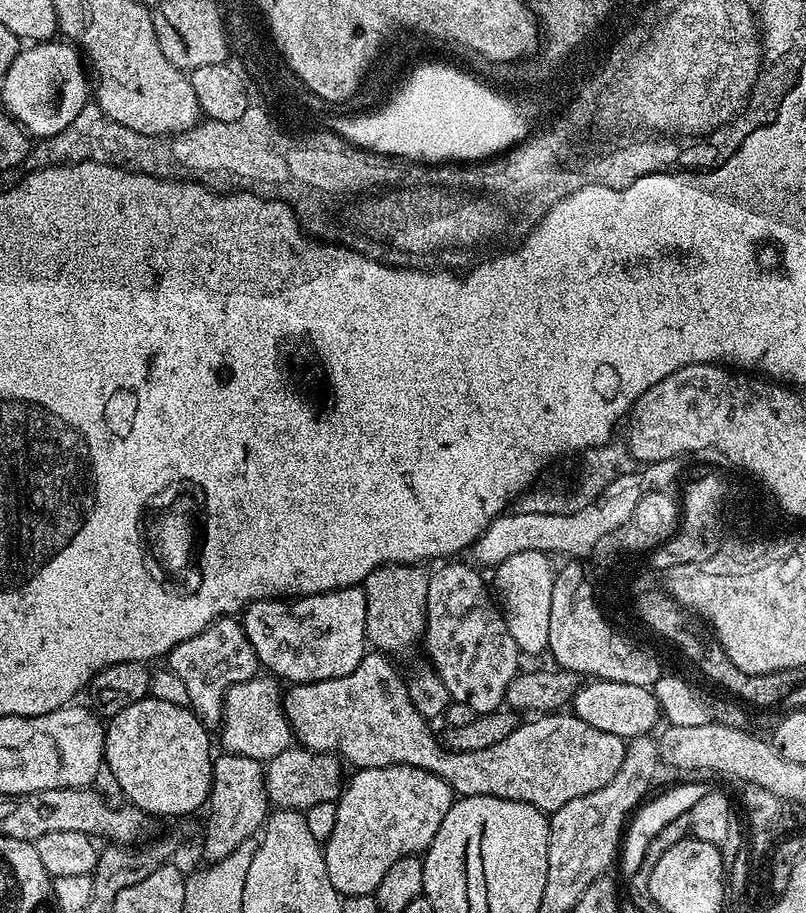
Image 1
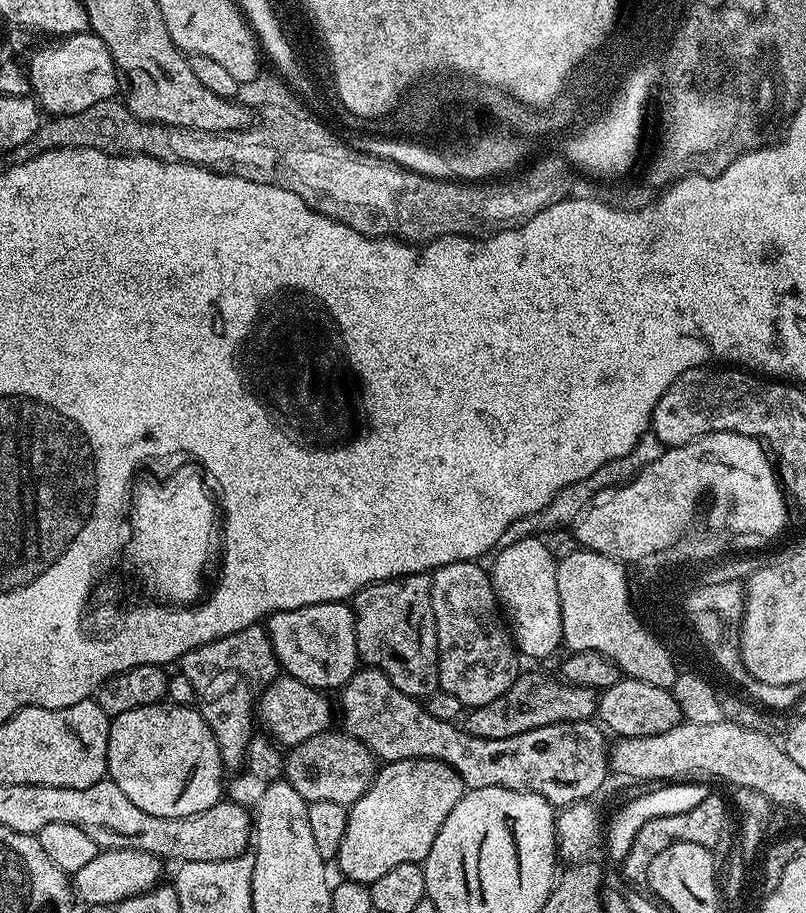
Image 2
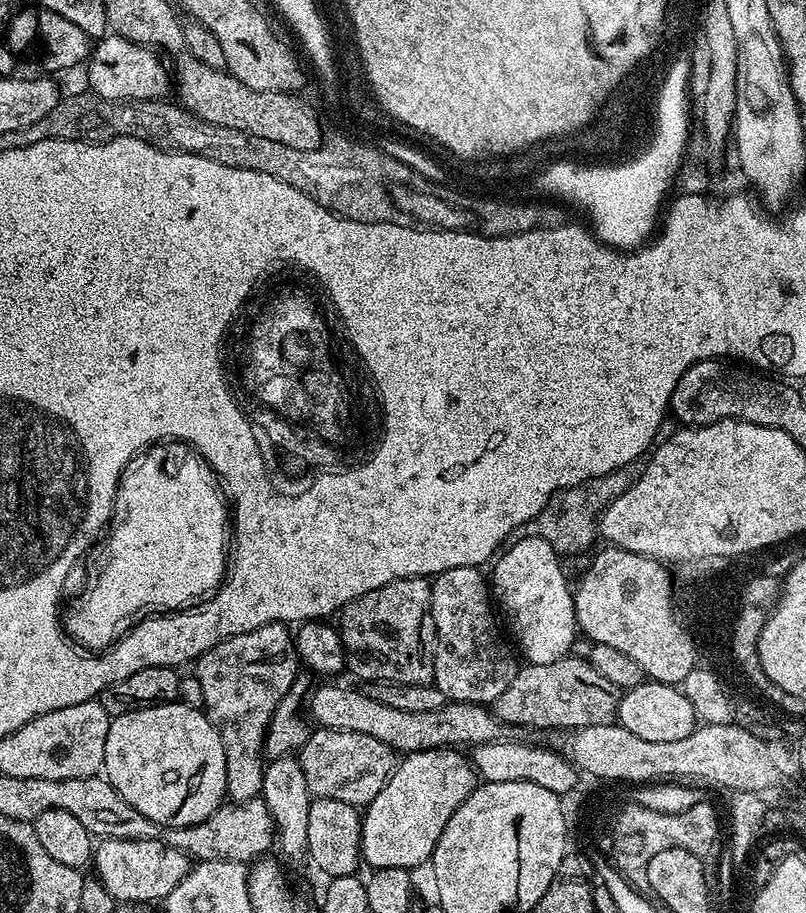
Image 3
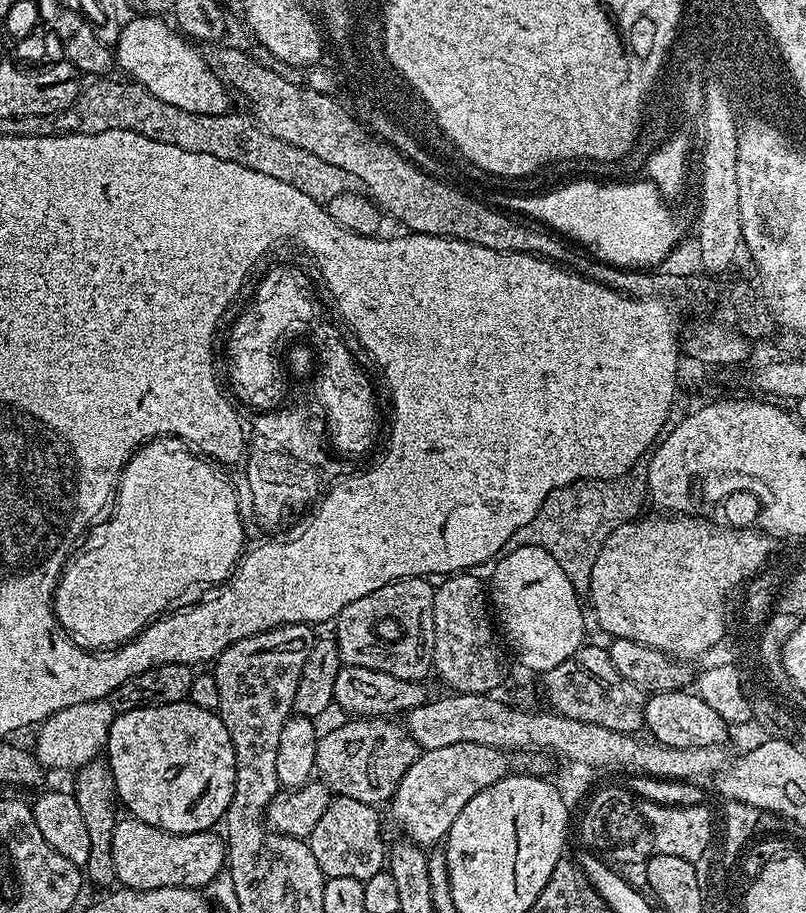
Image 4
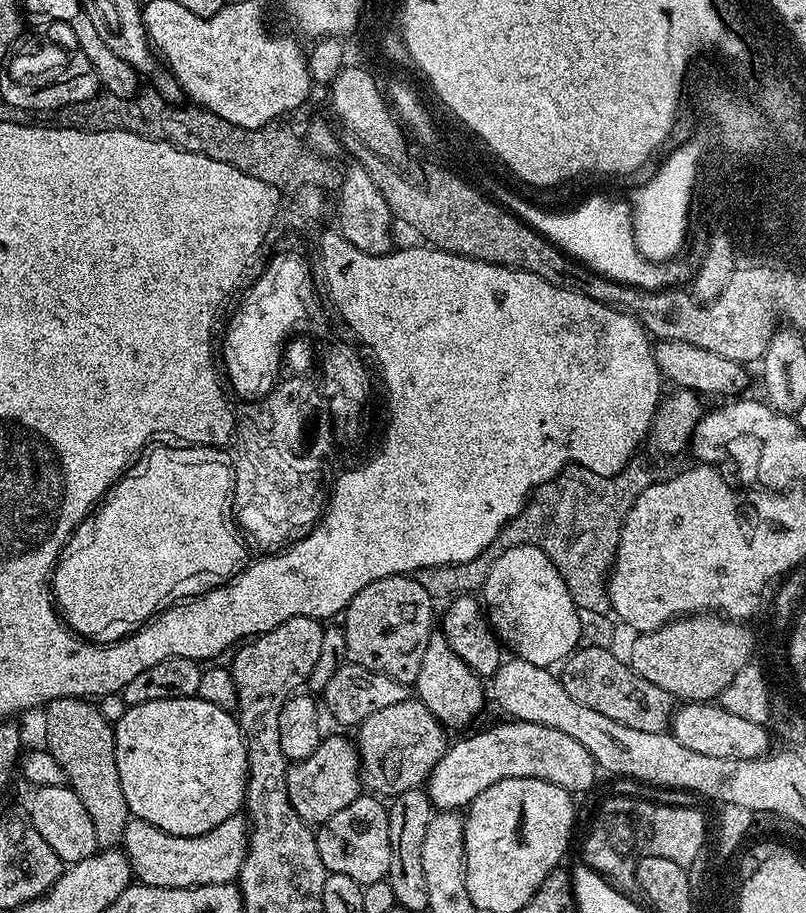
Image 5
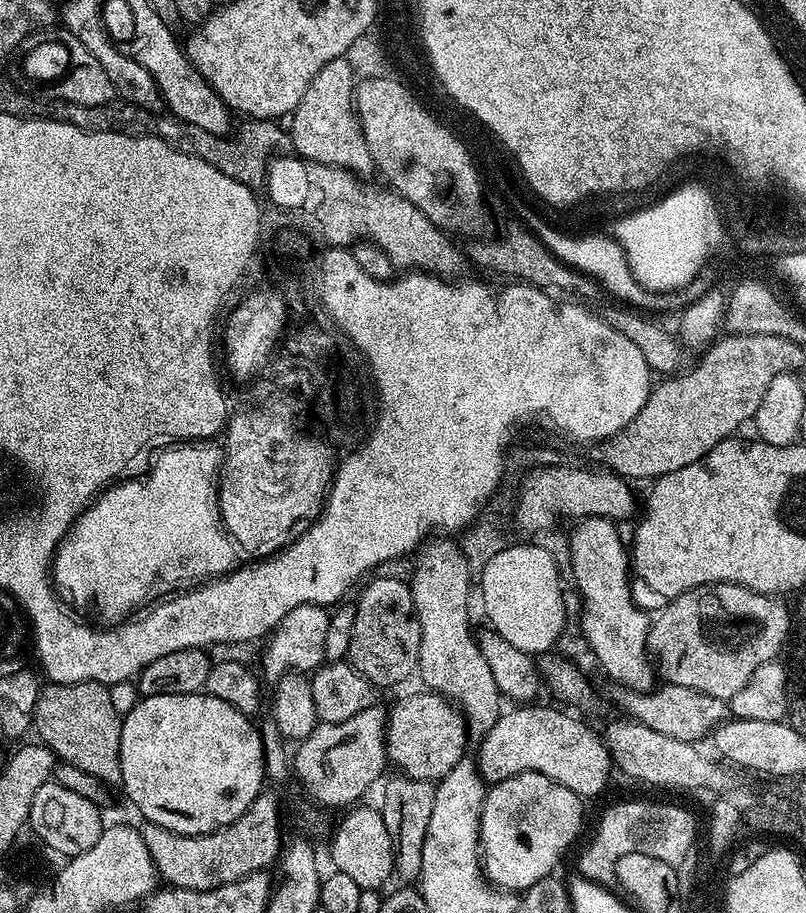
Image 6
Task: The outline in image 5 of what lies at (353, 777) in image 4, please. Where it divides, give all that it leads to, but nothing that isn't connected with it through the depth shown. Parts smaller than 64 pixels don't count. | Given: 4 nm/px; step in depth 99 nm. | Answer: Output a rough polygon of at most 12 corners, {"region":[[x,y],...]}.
{"region":[[418,698],[355,732],[363,787],[419,789],[450,743]]}

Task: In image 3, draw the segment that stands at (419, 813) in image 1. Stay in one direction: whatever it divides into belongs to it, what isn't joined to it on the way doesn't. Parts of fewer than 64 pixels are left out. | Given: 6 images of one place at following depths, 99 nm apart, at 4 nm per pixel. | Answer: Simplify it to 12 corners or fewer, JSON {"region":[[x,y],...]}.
{"region":[[456,748],[407,753],[362,812],[369,869],[427,865],[478,787]]}

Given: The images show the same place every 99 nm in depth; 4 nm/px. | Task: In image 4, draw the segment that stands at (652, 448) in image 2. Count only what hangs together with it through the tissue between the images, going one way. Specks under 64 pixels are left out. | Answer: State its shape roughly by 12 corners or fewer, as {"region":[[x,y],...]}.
{"region":[[648,465],[555,488],[503,551],[538,546],[577,594],[648,499]]}

